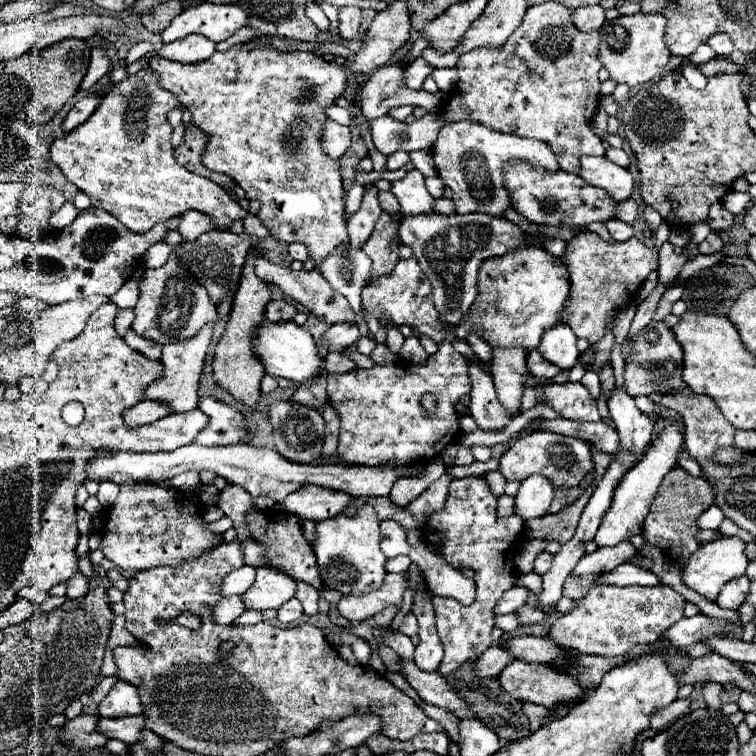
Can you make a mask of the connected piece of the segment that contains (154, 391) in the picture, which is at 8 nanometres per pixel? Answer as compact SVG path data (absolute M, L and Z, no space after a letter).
M207 324L207 326L203 326L201 334L197 334L193 340L165 346L163 348L163 358L161 358L163 374L161 374L161 378L153 380L145 388L143 398L153 400L153 402L163 402L165 406L171 406L173 414L191 412L193 408L197 408L197 398L199 398L197 396L197 384L199 384L199 378L201 378L203 360L205 360L205 352L207 352L211 334L213 334L213 324Z

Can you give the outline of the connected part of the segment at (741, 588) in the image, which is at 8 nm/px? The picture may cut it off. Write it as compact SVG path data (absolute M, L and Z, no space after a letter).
M741 576L741 578L733 578L733 582L727 582L727 586L723 586L723 590L717 596L717 604L721 608L729 608L729 610L737 610L745 598L749 594L749 578Z

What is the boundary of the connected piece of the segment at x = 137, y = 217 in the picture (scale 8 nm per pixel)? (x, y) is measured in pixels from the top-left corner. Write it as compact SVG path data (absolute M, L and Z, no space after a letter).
M143 66L139 74L127 76L123 82L115 84L99 102L95 114L83 122L83 126L71 130L63 138L51 144L51 160L63 170L69 182L73 182L81 192L91 198L95 208L107 210L121 224L125 224L133 232L147 232L159 220L169 220L171 216L183 214L185 210L199 210L203 214L213 216L219 224L227 224L231 220L241 220L247 216L235 198L231 198L219 184L195 174L187 172L173 156L171 134L173 128L167 120L167 114L179 106L179 100L161 86L161 78L149 66Z

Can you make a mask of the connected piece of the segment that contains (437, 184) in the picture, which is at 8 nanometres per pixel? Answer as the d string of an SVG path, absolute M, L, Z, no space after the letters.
M429 176L425 178L425 184L427 184L427 190L433 198L441 198L443 196L443 190L445 190L445 184L439 176Z

